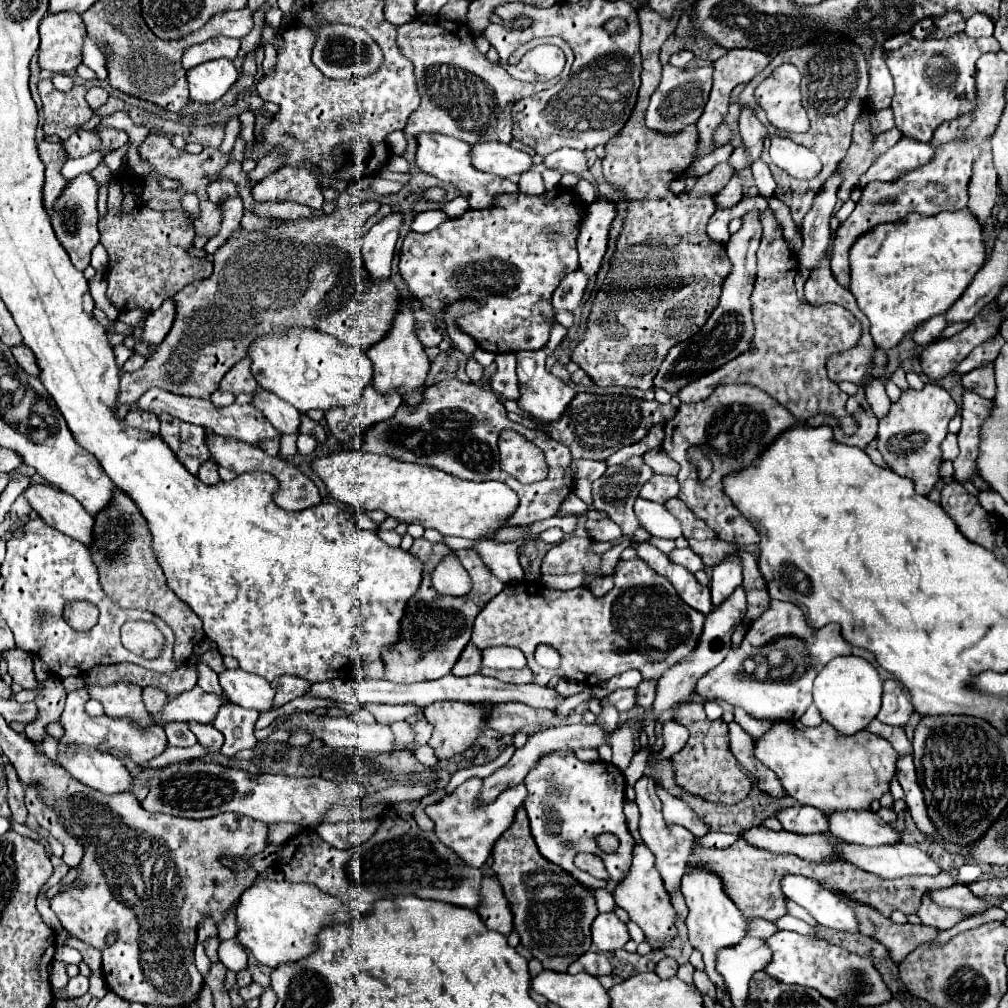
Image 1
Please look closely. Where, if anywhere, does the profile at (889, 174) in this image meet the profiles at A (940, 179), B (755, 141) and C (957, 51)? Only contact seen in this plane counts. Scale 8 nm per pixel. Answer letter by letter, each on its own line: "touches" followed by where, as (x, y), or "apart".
A: touches (902, 174)
B: apart
C: touches (915, 138)

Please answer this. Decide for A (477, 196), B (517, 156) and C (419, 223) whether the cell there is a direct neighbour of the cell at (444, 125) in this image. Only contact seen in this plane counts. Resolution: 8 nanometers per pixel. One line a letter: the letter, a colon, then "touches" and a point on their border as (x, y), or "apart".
A: touches (446, 135)
B: touches (491, 140)
C: apart

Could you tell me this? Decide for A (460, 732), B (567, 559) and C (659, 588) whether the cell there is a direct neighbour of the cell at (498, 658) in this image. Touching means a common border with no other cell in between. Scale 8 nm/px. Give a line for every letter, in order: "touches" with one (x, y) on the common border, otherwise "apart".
A: apart
B: apart
C: touches (512, 647)

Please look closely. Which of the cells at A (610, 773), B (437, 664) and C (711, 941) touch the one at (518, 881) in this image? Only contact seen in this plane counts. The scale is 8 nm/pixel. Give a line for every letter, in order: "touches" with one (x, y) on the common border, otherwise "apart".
A: touches (547, 859)
B: apart
C: apart

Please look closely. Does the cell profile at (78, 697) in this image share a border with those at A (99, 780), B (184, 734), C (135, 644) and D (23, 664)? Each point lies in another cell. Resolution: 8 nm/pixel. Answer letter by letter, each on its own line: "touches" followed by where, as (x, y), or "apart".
A: touches (84, 746)
B: touches (165, 734)
C: apart
D: apart

